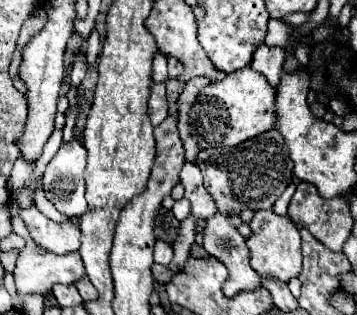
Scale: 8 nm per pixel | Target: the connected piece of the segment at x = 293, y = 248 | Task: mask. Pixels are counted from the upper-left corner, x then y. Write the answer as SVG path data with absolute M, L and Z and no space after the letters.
M266 209L266 211L254 213L254 219L250 221L250 229L252 229L252 235L246 239L246 243L250 249L252 269L260 275L274 275L280 281L290 281L292 277L298 277L302 269L298 225L290 217L278 215L272 209Z

